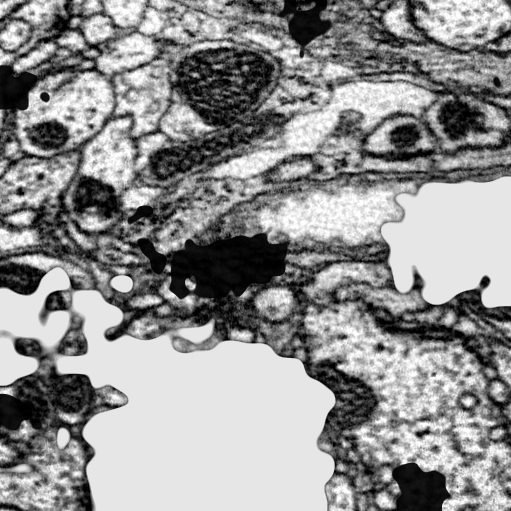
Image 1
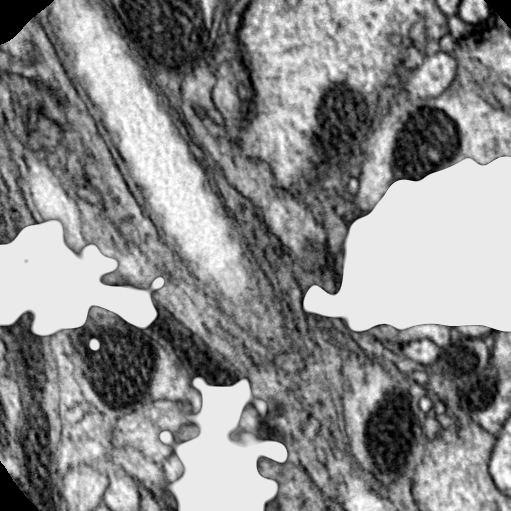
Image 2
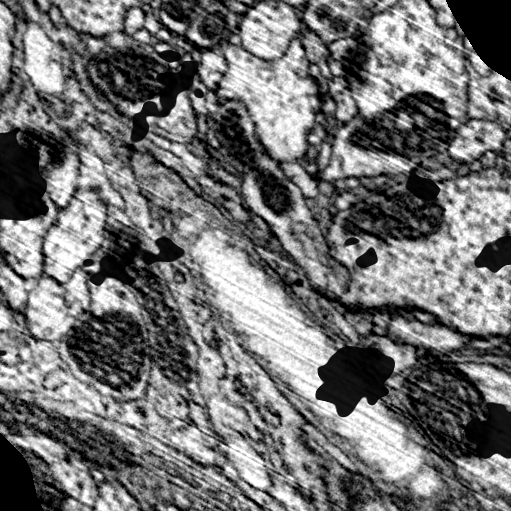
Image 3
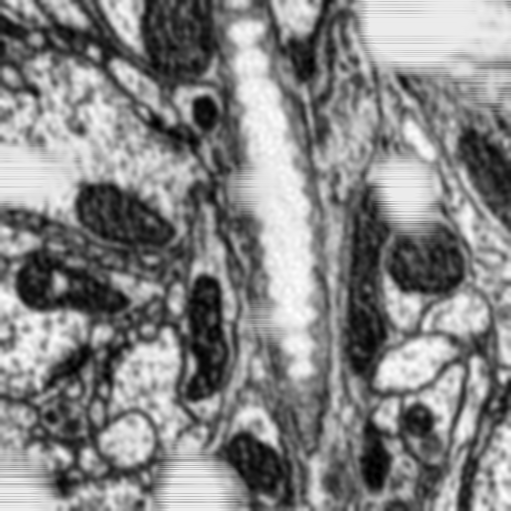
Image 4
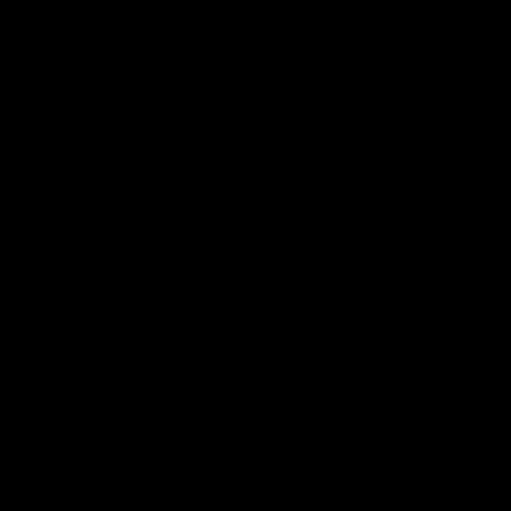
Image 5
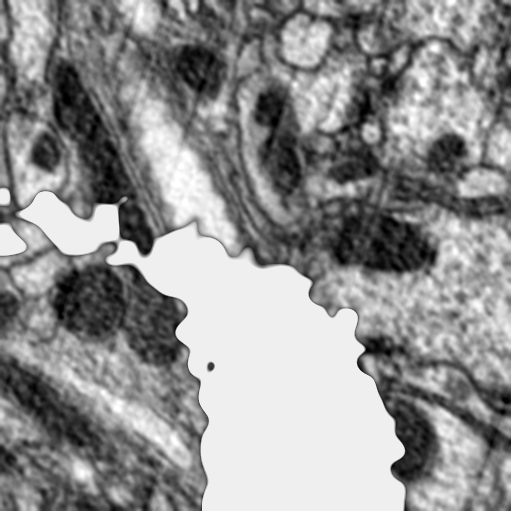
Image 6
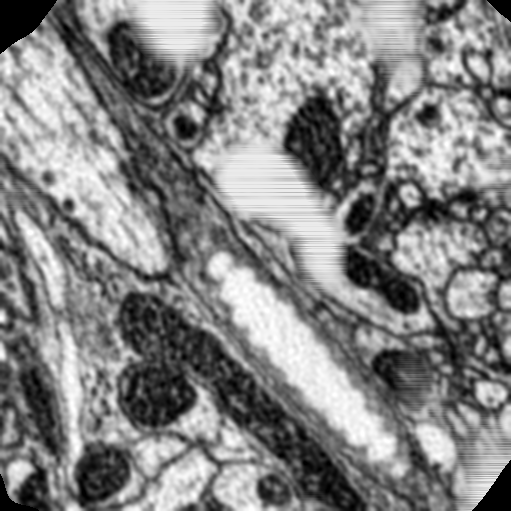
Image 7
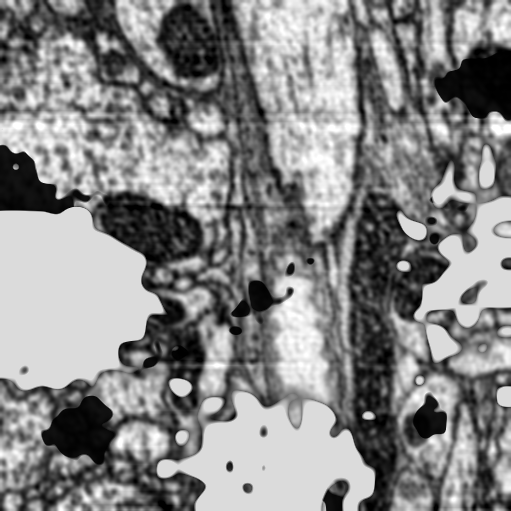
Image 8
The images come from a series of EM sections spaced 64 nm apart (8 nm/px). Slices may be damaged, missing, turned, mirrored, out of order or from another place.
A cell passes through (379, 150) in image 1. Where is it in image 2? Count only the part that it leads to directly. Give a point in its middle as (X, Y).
(74, 174)

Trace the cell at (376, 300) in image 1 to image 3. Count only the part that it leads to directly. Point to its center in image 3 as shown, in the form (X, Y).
(440, 338)

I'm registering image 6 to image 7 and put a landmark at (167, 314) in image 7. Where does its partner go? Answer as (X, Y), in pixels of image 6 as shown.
(168, 315)

